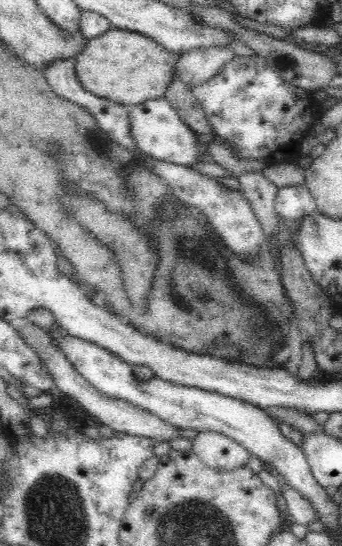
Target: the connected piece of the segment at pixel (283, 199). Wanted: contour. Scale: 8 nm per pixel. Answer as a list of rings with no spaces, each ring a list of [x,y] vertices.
[[[305,183],[279,187],[274,207],[286,220],[300,220],[316,212],[316,202]]]

